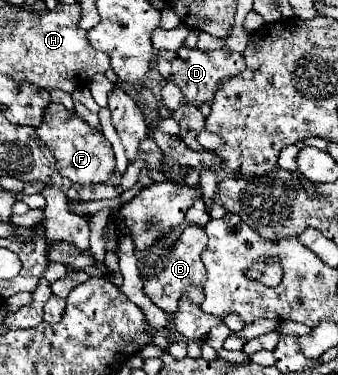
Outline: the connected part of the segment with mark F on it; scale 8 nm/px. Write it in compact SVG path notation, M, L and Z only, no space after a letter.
M50 103L46 107L46 117L42 119L42 125L36 127L36 135L52 151L60 175L70 179L70 183L80 185L106 183L110 175L116 171L114 151L106 137L102 133L94 133L94 129L90 129L90 125L82 121L82 117L78 117L74 111L62 109L62 105L58 103Z

